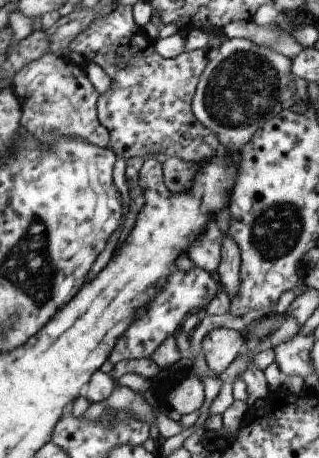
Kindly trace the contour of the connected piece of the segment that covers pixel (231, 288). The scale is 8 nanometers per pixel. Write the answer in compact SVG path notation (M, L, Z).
M228 230L223 231L222 235L220 265L216 272L219 275L221 287L232 298L238 293L240 285L240 250Z

